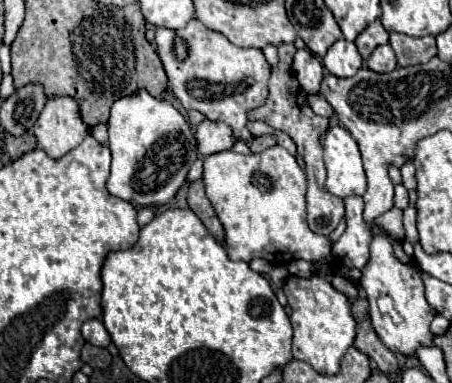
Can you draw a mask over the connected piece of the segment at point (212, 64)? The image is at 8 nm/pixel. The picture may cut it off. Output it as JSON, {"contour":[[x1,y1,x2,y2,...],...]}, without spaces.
{"contour":[[192,18,180,30,156,28,156,52,164,64,174,96,186,110,198,110,208,120,226,122,236,140,248,142,252,138,246,128,246,114,266,102,270,78,270,66,260,48,238,48,220,32]]}

